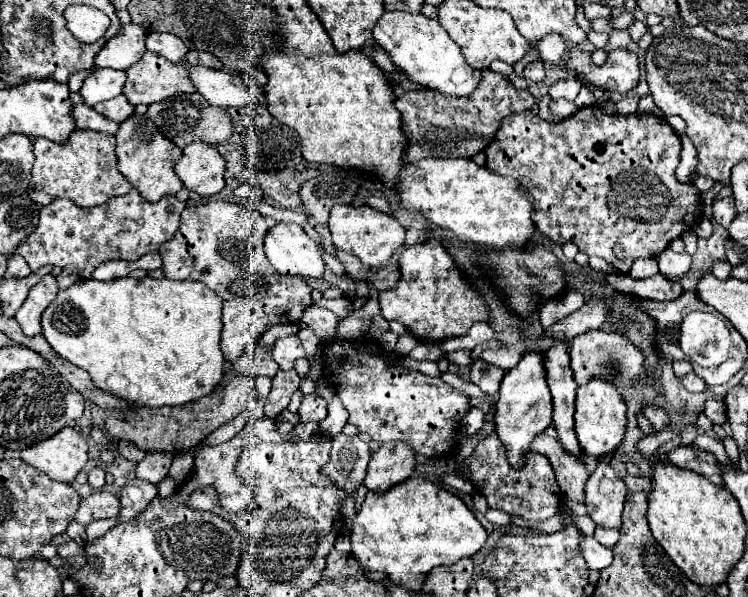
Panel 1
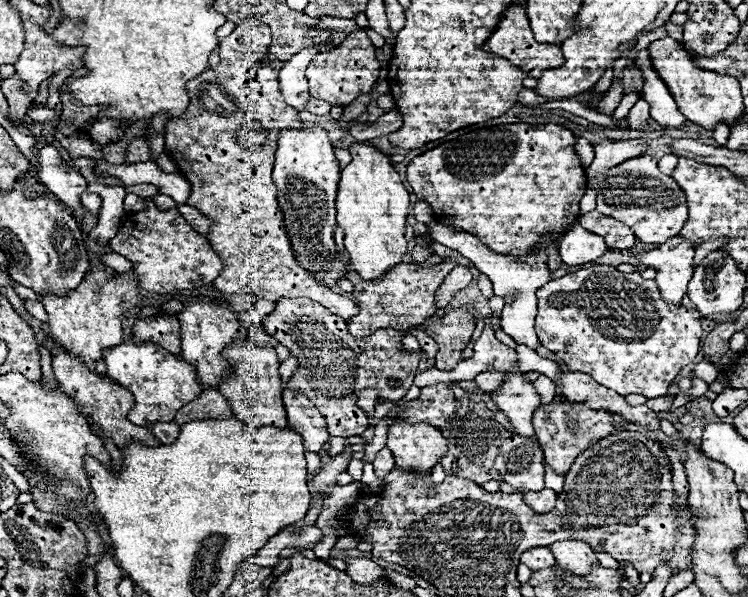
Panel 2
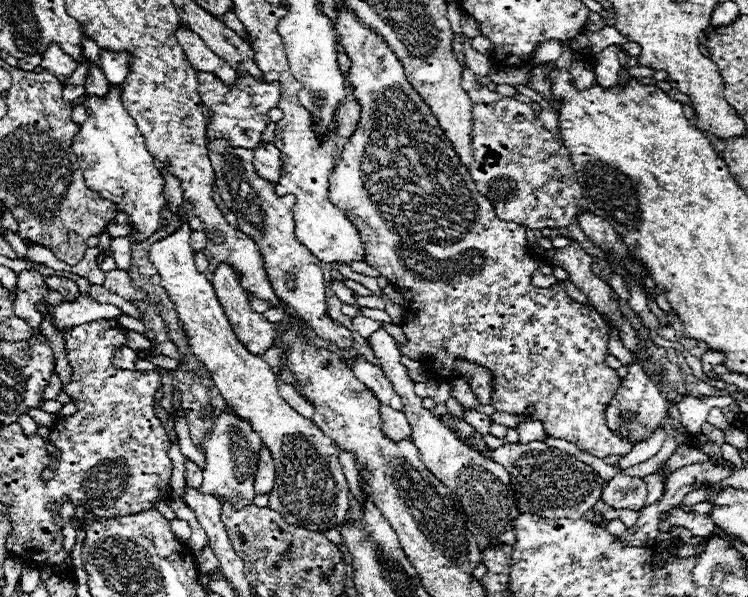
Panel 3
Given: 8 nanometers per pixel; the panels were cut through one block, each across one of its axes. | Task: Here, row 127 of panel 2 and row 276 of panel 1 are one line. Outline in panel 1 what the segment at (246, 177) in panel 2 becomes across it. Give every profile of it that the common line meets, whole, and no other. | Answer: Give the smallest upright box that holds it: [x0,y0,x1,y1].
[160,200,312,362]

